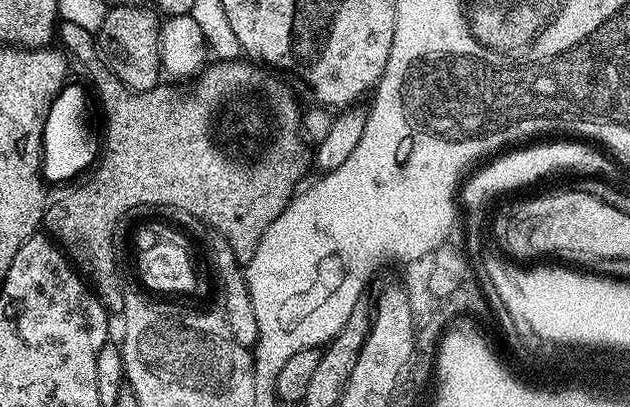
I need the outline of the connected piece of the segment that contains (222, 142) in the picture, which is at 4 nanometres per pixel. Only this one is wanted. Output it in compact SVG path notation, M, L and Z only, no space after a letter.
M61 20L59 24L59 44L74 61L77 59L85 67L86 74L93 79L93 84L97 87L97 96L101 99L102 110L105 111L105 153L100 153L99 163L95 168L97 173L82 188L75 189L70 196L65 196L62 200L55 201L54 204L52 201L46 207L43 228L60 245L78 273L91 285L97 299L104 304L105 311L110 314L124 313L127 288L126 285L121 285L121 276L117 273L116 266L113 265L112 246L101 241L101 227L104 226L105 220L117 220L120 216L127 215L132 208L141 208L144 204L162 204L165 208L178 208L179 211L186 212L187 215L194 216L195 219L202 220L205 224L210 224L214 228L212 231L220 234L231 246L231 250L237 253L238 257L248 258L252 256L254 250L257 249L261 236L267 230L267 226L271 226L271 222L275 222L275 218L279 218L282 210L289 205L289 201L293 199L298 191L299 185L297 183L304 178L305 171L311 168L311 148L302 135L303 112L301 108L297 109L297 100L293 97L292 90L287 85L280 84L273 76L264 76L260 72L262 69L256 63L245 58L238 58L235 60L217 60L202 68L195 80L197 85L186 96L180 96L175 89L165 88L166 86L158 86L146 92L130 92L129 88L123 86L123 82L119 82L119 78L115 78L115 74L111 74L111 70L107 70L107 66L101 61L97 54L97 41L94 33L83 30L83 26L75 26L75 22Z

